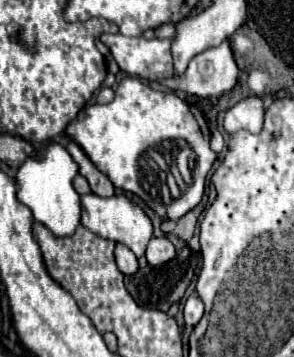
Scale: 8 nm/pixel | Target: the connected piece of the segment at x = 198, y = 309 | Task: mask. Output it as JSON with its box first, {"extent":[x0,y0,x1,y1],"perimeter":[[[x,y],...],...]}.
{"extent":[184,294,204,328],"perimeter":[[[196,294],[188,296],[188,300],[186,300],[186,304],[184,304],[184,322],[186,322],[186,326],[188,326],[188,328],[194,328],[194,326],[200,322],[202,314],[204,314],[204,304],[202,304],[202,300],[200,300]]]}

